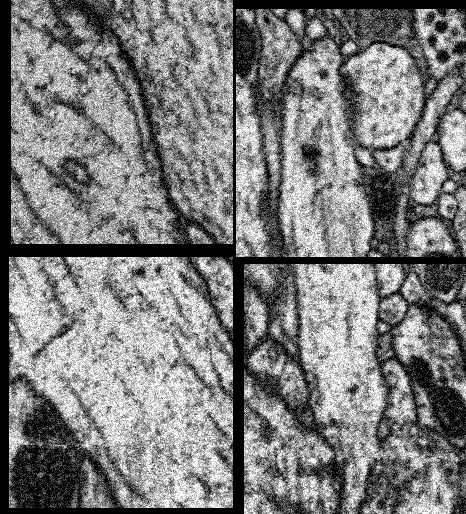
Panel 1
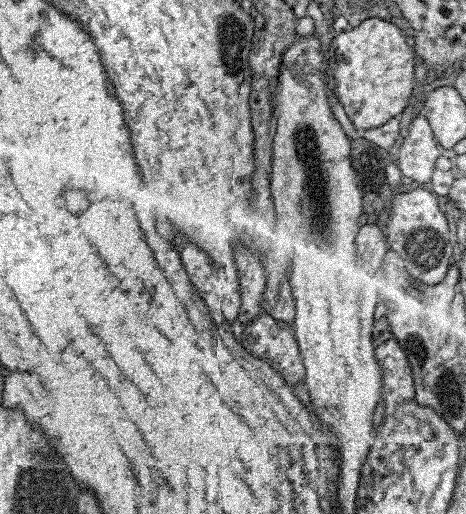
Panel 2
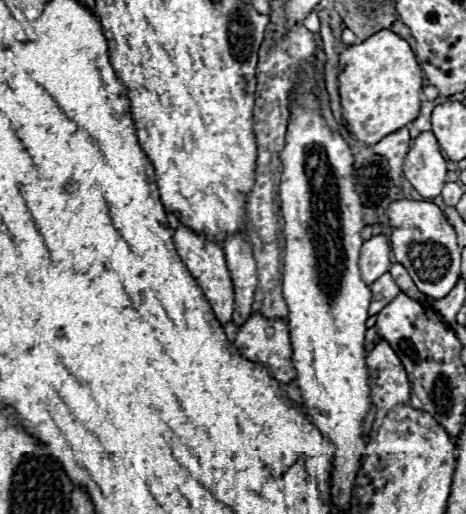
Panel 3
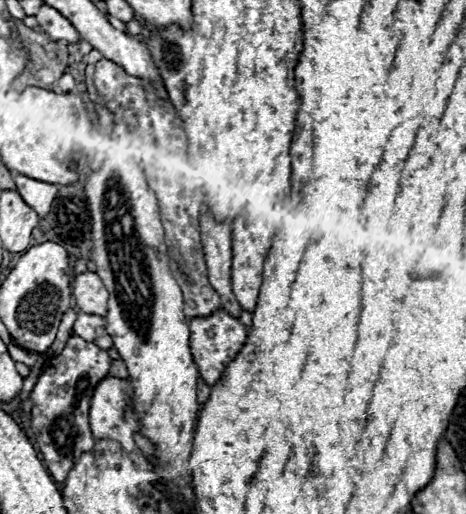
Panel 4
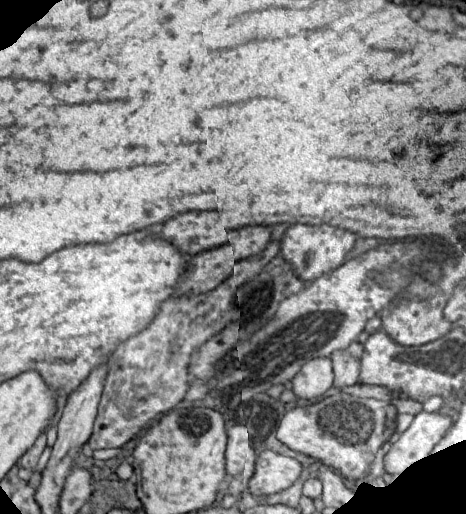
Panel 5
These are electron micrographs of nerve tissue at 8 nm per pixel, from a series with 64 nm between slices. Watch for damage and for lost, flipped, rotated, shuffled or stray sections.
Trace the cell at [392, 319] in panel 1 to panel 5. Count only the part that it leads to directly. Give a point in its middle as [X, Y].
[346, 364]

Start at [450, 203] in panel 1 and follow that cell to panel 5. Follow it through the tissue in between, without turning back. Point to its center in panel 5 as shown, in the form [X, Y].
[313, 488]

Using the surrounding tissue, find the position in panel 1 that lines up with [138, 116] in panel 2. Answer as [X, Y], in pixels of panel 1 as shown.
[156, 95]

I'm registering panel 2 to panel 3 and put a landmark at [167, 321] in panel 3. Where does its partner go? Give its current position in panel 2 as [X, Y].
[173, 335]

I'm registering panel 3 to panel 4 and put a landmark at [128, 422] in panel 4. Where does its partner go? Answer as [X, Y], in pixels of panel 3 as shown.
[373, 390]

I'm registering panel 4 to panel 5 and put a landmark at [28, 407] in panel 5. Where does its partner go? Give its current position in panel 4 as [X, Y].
[159, 14]

